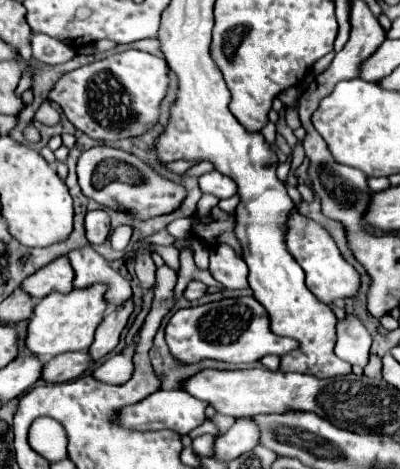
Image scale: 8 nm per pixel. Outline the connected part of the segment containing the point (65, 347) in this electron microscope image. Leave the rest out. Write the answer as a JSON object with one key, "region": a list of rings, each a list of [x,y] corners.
{"region":[[[92,285],[88,289],[74,289],[66,295],[50,293],[48,297],[44,297],[36,305],[36,309],[30,317],[28,333],[24,339],[26,349],[32,355],[42,357],[44,361],[54,355],[68,353],[68,351],[86,351],[94,341],[96,327],[104,319],[104,311],[106,311],[104,291],[106,291],[104,285]]]}

